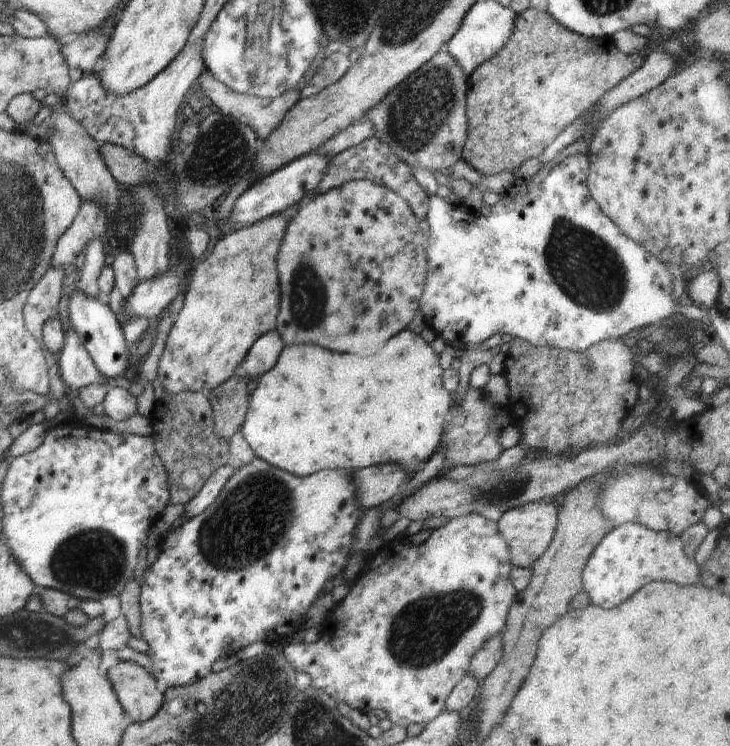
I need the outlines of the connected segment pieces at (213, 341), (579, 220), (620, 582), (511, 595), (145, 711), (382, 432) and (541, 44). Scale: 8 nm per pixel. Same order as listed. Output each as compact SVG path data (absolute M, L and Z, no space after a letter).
M291 212L284 213L282 215L274 215L261 220L260 222L251 224L247 227L240 227L239 229L229 230L223 232L223 235L218 239L214 250L210 256L201 256L200 263L192 272L192 278L190 278L190 284L188 285L188 291L184 295L184 302L182 304L182 309L178 312L177 317L175 317L174 324L170 328L170 332L167 336L167 342L165 344L162 358L159 360L158 364L158 374L156 374L156 381L160 388L166 390L167 396L174 396L179 392L214 392L217 386L226 382L231 376L234 376L236 372L240 369L240 364L244 362L248 350L252 348L252 344L258 340L263 334L267 332L272 332L275 330L278 320L278 311L280 304L280 281L278 280L278 269L276 266L277 254L280 250L282 240L284 238L288 217Z
M583 153L568 155L544 176L544 180L538 184L539 187L536 187L532 180L520 183L511 194L500 195L500 200L488 210L488 214L476 213L475 210L465 206L460 208L457 205L449 205L448 202L441 200L438 196L431 197L431 200L428 200L431 202L427 214L430 234L426 237L428 244L426 274L428 276L423 292L423 296L428 298L428 306L419 306L419 309L425 316L426 326L432 329L436 336L442 336L447 345L463 349L480 344L482 346L490 336L501 334L506 338L520 338L532 346L586 352L590 346L594 346L598 342L624 337L633 330L654 324L654 322L659 324L660 320L664 320L674 313L672 276L666 272L662 262L658 262L652 254L648 254L640 244L636 244L628 236L624 236L618 230L618 226L608 216L604 216L602 210L596 208L598 204L592 199L587 186L588 164L590 164L590 160Z
M634 522L624 523L610 530L590 554L582 568L582 589L592 605L614 608L628 600L638 588L654 581L676 582L695 586L700 582L700 568L695 559L684 552L680 535L658 532Z
M470 512L466 516L450 519L444 526L434 529L428 540L419 546L413 544L411 539L408 542L400 540L394 546L396 546L396 550L394 548L392 550L384 548L372 557L372 562L363 569L363 572L353 584L352 590L346 594L343 601L335 606L338 623L334 629L328 627L324 630L330 633L332 638L328 642L328 648L314 648L314 644L308 643L294 643L294 648L292 648L292 643L290 642L282 649L282 654L292 664L294 670L310 675L311 685L314 688L318 688L318 690L322 690L324 694L328 694L335 703L346 702L350 708L356 708L361 711L384 710L388 712L389 719L394 725L403 726L406 729L411 724L427 725L428 722L432 722L445 709L444 706L448 695L454 690L456 684L460 680L464 680L464 676L467 675L472 656L484 646L484 642L488 642L490 638L494 638L503 632L508 612L510 612L510 606L516 602L517 590L510 580L510 573L513 567L512 562L510 562L508 542L500 534L497 522L488 520L486 516L476 512Z
M120 660L107 671L114 694L131 722L150 720L164 704L164 695L148 669L134 661Z
M408 329L390 338L379 351L368 358L360 358L352 353L334 354L331 350L320 348L318 345L285 345L276 364L252 383L249 406L241 431L257 458L300 477L310 476L321 471L322 468L353 472L356 469L382 464L398 464L398 466L404 466L406 470L416 471L420 464L425 463L430 455L438 450L440 442L443 442L445 425L453 407L454 395L444 388L442 375L443 369L440 367L439 355L434 353L430 344L426 343L419 334Z
M528 8L517 14L506 46L469 76L466 116L470 128L462 152L461 170L484 176L504 170L516 172L528 158L538 158L560 132L597 105L609 90L636 72L644 62L643 53L624 54L618 50L613 37L585 37L562 26L548 12Z

